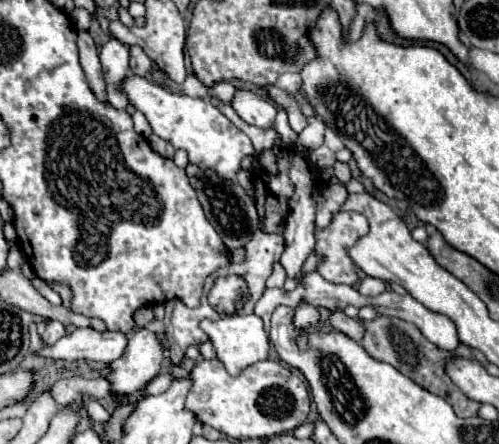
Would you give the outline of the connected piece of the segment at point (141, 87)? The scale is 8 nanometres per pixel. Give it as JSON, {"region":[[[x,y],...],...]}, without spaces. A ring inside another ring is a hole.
{"region":[[[128,74],[120,82],[120,90],[128,96],[128,102],[146,116],[156,136],[170,142],[174,148],[186,150],[190,162],[196,162],[198,166],[204,168],[212,168],[222,178],[232,178],[240,170],[240,162],[248,154],[254,154],[254,146],[250,138],[240,128],[236,128],[208,100],[172,94],[162,86],[134,74]]]}

